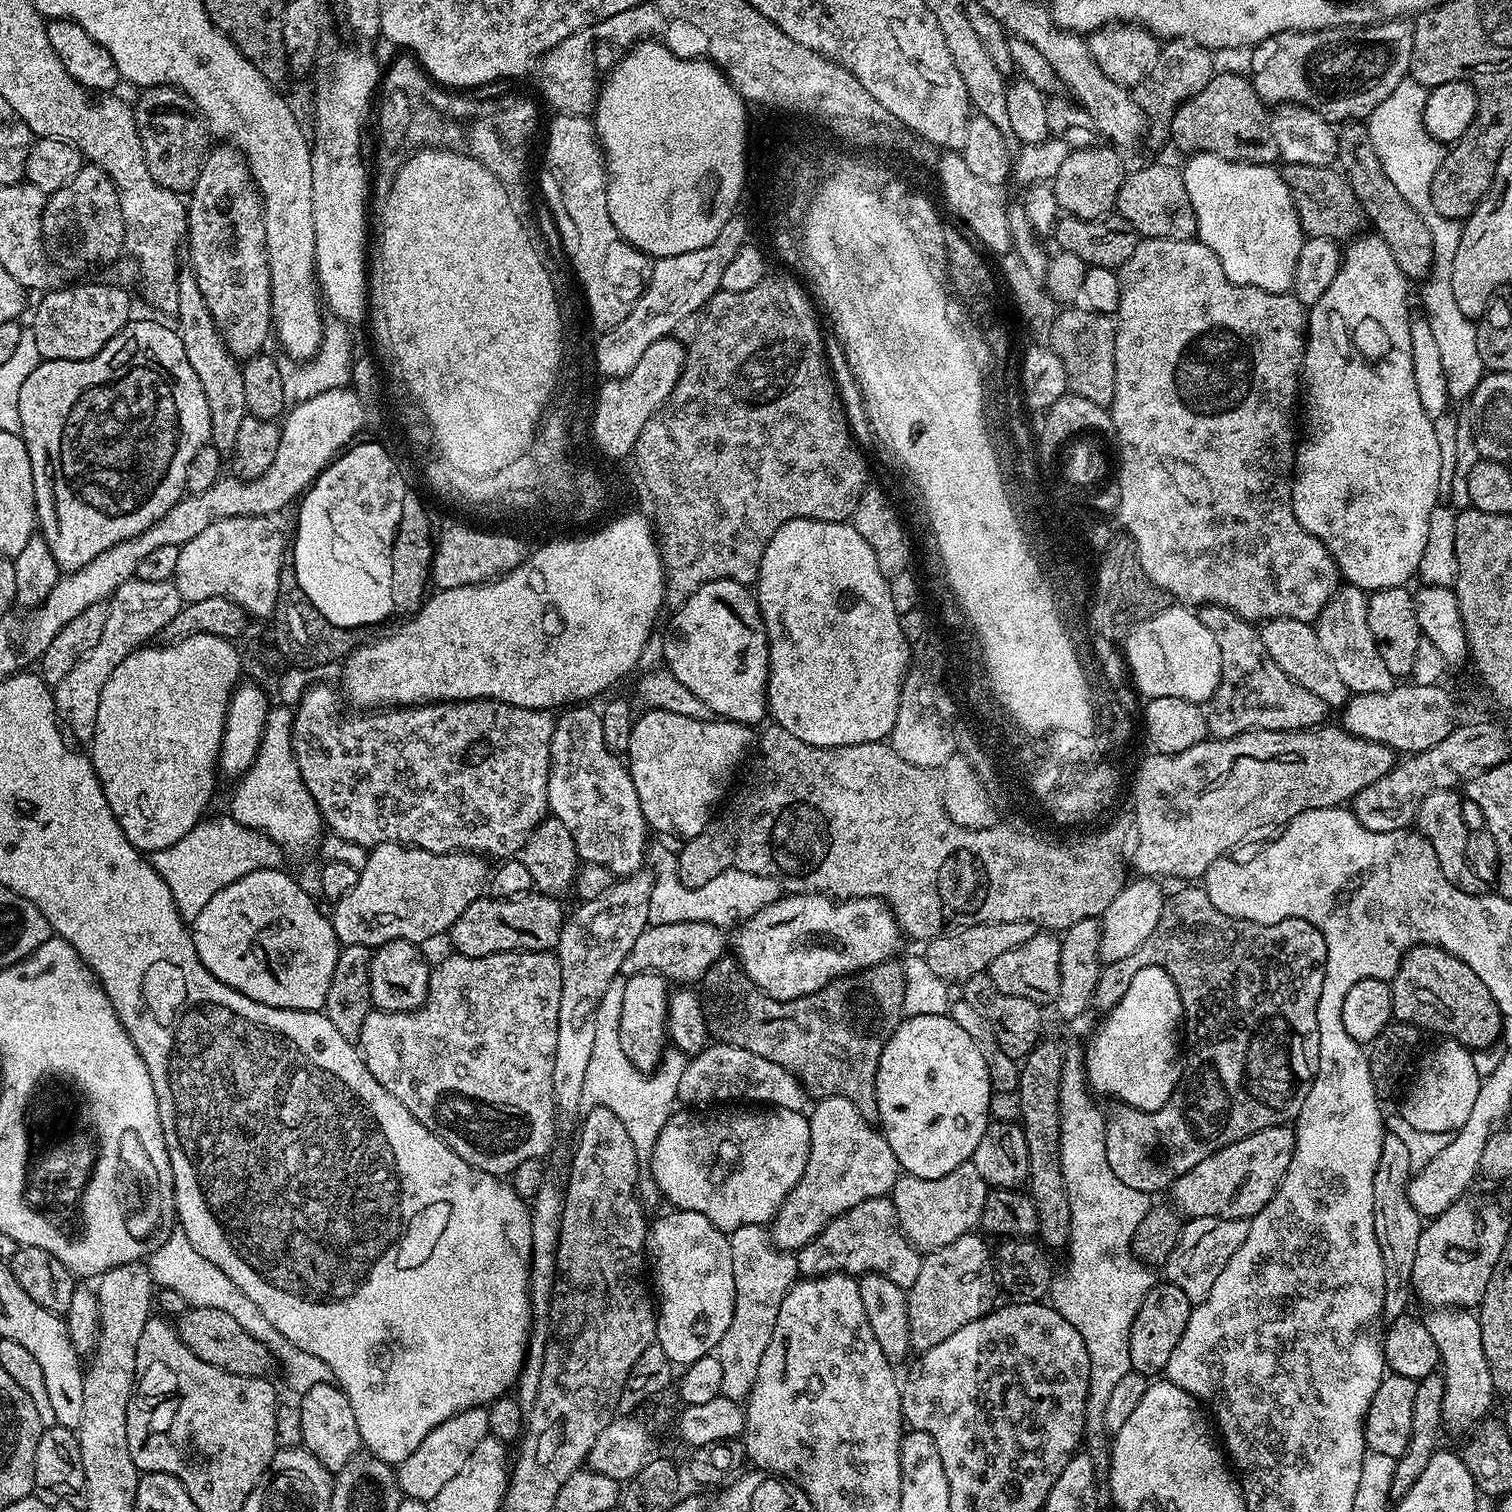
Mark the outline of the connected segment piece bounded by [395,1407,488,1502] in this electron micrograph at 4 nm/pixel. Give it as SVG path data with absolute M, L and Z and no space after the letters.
M487 1407L468 1408L465 1412L446 1418L446 1422L434 1426L434 1430L430 1430L430 1434L422 1438L418 1450L414 1450L414 1454L410 1454L410 1458L403 1460L395 1469L396 1481L401 1493L409 1500L431 1502L434 1498L438 1498L442 1486L446 1486L446 1482L450 1482L450 1478L454 1478L454 1474L458 1474L458 1470L466 1466L466 1458L474 1454L478 1442L482 1442L487 1436Z

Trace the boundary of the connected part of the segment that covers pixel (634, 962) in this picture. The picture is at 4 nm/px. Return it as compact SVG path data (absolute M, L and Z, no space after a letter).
M687 920L669 924L649 924L638 939L630 954L622 958L621 973L625 977L635 976L637 972L657 972L665 981L676 983L676 986L692 986L692 983L703 981L706 970L713 962L721 959L724 952L725 929L714 924Z

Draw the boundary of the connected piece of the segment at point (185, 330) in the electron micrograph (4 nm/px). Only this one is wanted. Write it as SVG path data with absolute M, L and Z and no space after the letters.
M184 270L177 275L178 310L174 314L174 327L180 333L182 346L186 350L186 358L194 374L198 374L198 382L202 382L202 394L206 394L206 406L210 406L210 443L222 454L231 453L234 442L238 438L238 429L247 418L246 390L240 373L242 364L230 354L214 318L210 314L210 306L206 306L206 298L202 298L202 290L198 290L196 276L191 270Z

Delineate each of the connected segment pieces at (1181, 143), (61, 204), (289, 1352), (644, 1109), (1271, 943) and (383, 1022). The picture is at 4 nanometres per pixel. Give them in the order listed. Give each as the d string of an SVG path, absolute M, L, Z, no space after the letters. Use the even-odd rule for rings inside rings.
M1215 74L1196 96L1178 106L1172 119L1170 144L1183 154L1209 152L1243 164L1275 165L1281 157L1271 134L1269 115L1248 76Z
M85 163L66 186L51 193L44 201L42 214L44 247L68 272L80 272L91 264L116 260L124 247L124 219L116 193L116 183L95 164Z
M179 1226L173 1228L170 1238L158 1251L147 1257L146 1263L153 1285L160 1287L161 1284L162 1287L169 1288L174 1295L185 1300L185 1305L193 1308L217 1308L226 1310L226 1314L234 1314L234 1318L238 1318L238 1322L242 1322L242 1326L250 1330L250 1334L254 1334L262 1346L271 1350L273 1361L278 1362L278 1368L284 1371L284 1380L290 1391L302 1394L310 1390L310 1386L326 1384L332 1380L330 1366L326 1366L322 1358L314 1358L314 1354L298 1350L294 1342L282 1338L282 1334L278 1334L274 1325L262 1315L262 1310L258 1310L258 1306L254 1306L254 1302L250 1302L250 1298L246 1298L246 1294L242 1294L242 1290L238 1290L238 1286L234 1286L234 1282L230 1282L230 1278L226 1278L218 1266L214 1266L214 1262L206 1262L206 1258L202 1258L202 1254L190 1246L190 1238L186 1238Z
M623 975L614 977L602 994L602 1002L598 1002L598 1010L594 1014L594 1050L586 1065L586 1078L582 1081L580 1108L610 1110L610 1114L626 1126L626 1134L630 1134L630 1142L634 1142L637 1165L648 1166L652 1163L652 1151L658 1142L658 1134L662 1134L662 1126L666 1126L677 1107L678 1078L682 1078L686 1060L680 1054L665 1055L655 1071L649 1074L638 1070L638 1066L626 1058L620 1037L622 994L626 990L624 981Z
M1184 886L1181 888L1184 888L1181 892L1176 892L1173 896L1171 893L1165 899L1162 918L1158 918L1158 926L1154 930L1154 934L1150 934L1150 938L1146 938L1146 942L1142 942L1142 946L1138 946L1138 950L1134 950L1134 954L1130 954L1130 958L1122 958L1113 964L1103 965L1094 1001L1097 1009L1099 1007L1101 1010L1111 1008L1122 998L1122 994L1126 994L1126 989L1130 987L1137 968L1158 966L1167 970L1170 978L1174 978L1174 986L1178 986L1178 994L1184 1007L1186 1059L1182 1064L1178 1086L1172 1097L1166 1102L1166 1106L1153 1112L1143 1112L1128 1104L1116 1102L1111 1105L1112 1109L1107 1109L1104 1122L1106 1126L1106 1162L1110 1162L1110 1170L1114 1170L1116 1177L1122 1182L1126 1182L1126 1186L1149 1194L1157 1194L1156 1192L1162 1191L1163 1188L1164 1191L1171 1189L1172 1183L1182 1174L1194 1170L1194 1166L1198 1166L1198 1162L1202 1162L1202 1158L1210 1158L1210 1154L1222 1150L1258 1130L1277 1128L1279 1124L1291 1125L1302 1110L1302 1102L1306 1102L1306 1094L1310 1094L1310 1086L1314 1082L1316 1070L1320 1066L1320 1059L1315 1047L1312 1046L1318 1042L1318 1010L1316 1007L1318 1006L1318 994L1322 994L1322 978L1326 966L1326 942L1322 938L1322 934L1313 924L1302 918L1286 918L1282 922L1273 924L1239 920L1233 916L1222 914L1222 910L1218 910L1214 906L1214 902L1210 902L1203 887ZM1300 1044L1309 1044L1309 1048L1305 1052L1300 1052Z
M555 951L547 952L499 952L482 958L470 958L459 954L451 954L440 965L433 967L428 973L428 993L424 999L424 1005L415 1008L412 1012L382 1012L373 1010L366 1014L366 1022L362 1022L362 1034L358 1041L361 1056L364 1057L366 1066L426 1130L430 1130L458 1158L470 1162L483 1172L489 1172L491 1176L507 1177L520 1163L526 1159L546 1157L552 1148L552 1142L556 1134L556 1116L558 1109L554 1098L554 1050L558 1046L558 1001L562 998L562 970Z

